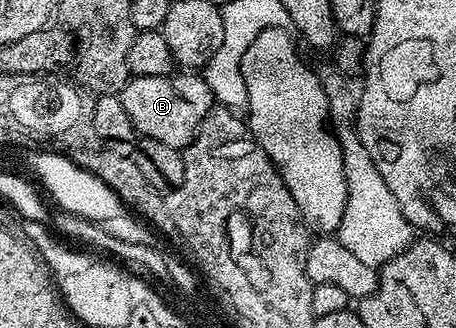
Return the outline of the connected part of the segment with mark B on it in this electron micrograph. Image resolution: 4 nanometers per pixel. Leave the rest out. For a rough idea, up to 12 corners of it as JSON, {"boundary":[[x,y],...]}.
{"boundary":[[197,72],[133,76],[119,97],[140,137],[184,151],[215,105]]}

